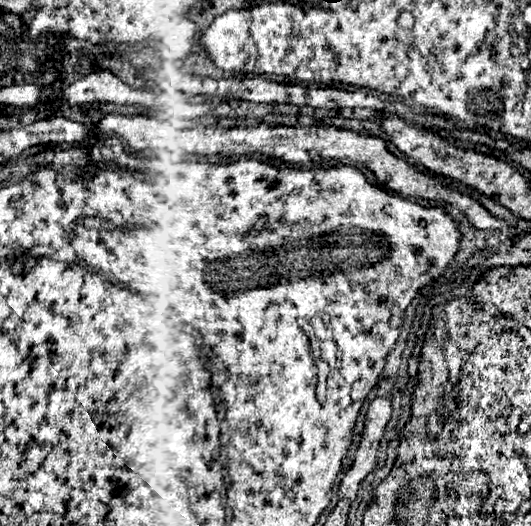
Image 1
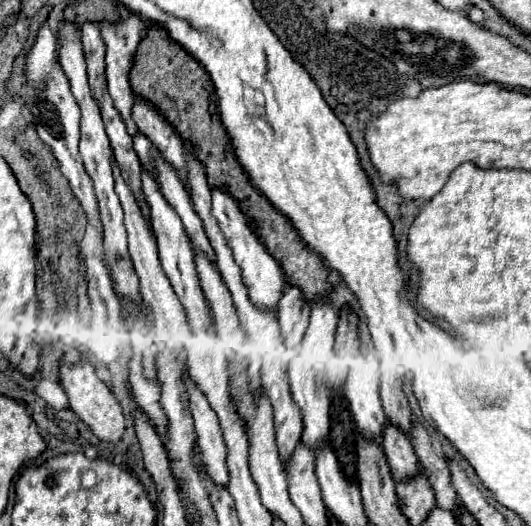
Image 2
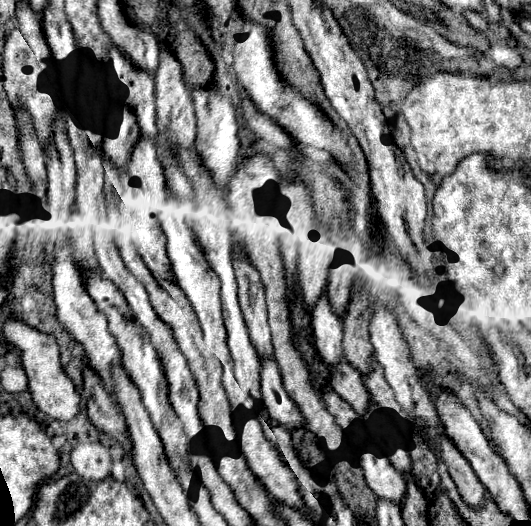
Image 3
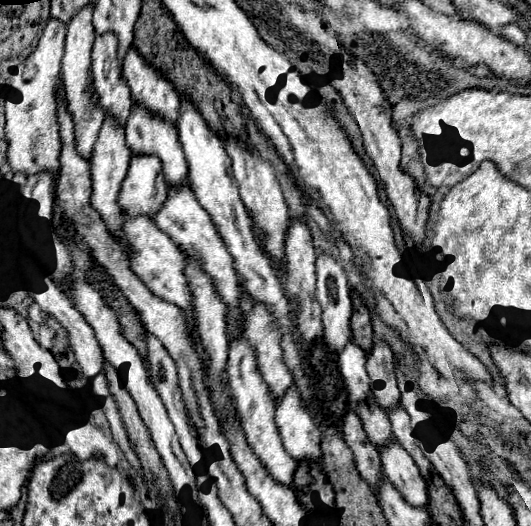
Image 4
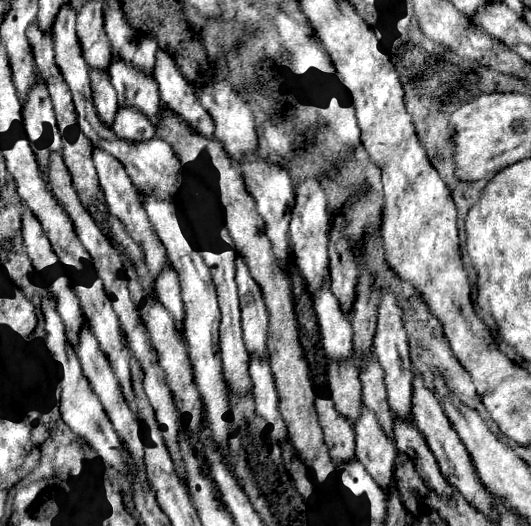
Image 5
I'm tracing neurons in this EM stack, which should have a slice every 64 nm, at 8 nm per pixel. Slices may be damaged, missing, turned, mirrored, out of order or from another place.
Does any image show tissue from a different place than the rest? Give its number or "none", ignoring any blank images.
1

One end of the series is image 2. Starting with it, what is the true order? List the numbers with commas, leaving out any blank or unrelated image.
2, 4, 3, 5

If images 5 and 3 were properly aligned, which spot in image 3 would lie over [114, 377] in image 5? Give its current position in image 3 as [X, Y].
[136, 388]

